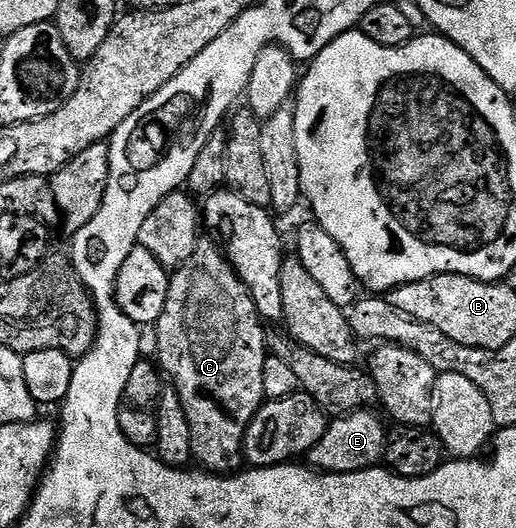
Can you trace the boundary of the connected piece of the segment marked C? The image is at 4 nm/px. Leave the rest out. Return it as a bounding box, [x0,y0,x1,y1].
[155,240,269,474]

